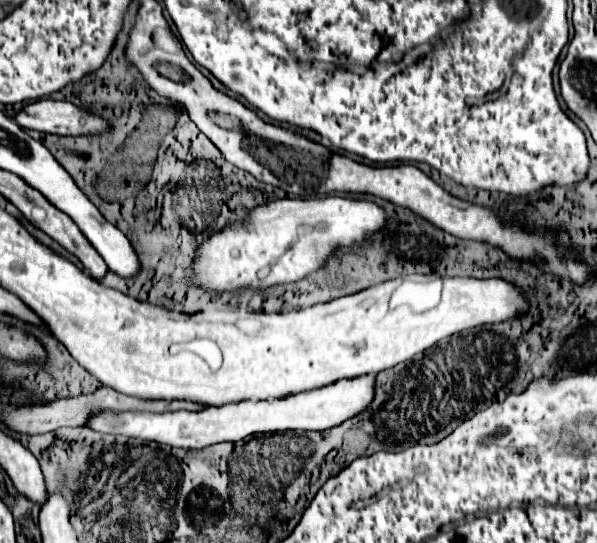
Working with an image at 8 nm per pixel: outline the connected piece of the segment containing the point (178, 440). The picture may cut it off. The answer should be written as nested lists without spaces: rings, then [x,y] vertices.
[[[374,374],[370,376],[358,376],[354,380],[338,380],[334,384],[328,384],[324,388],[316,388],[314,392],[300,392],[290,394],[280,400],[272,402],[254,402],[244,400],[236,404],[224,404],[224,406],[208,406],[200,412],[110,412],[100,410],[94,412],[86,426],[96,432],[106,434],[122,434],[126,438],[138,438],[138,440],[152,440],[160,444],[170,444],[174,448],[190,448],[190,450],[202,450],[206,446],[218,444],[218,442],[238,442],[252,434],[272,434],[272,432],[286,432],[286,430],[328,430],[334,428],[354,416],[358,412],[364,412],[368,404],[374,400]]]

